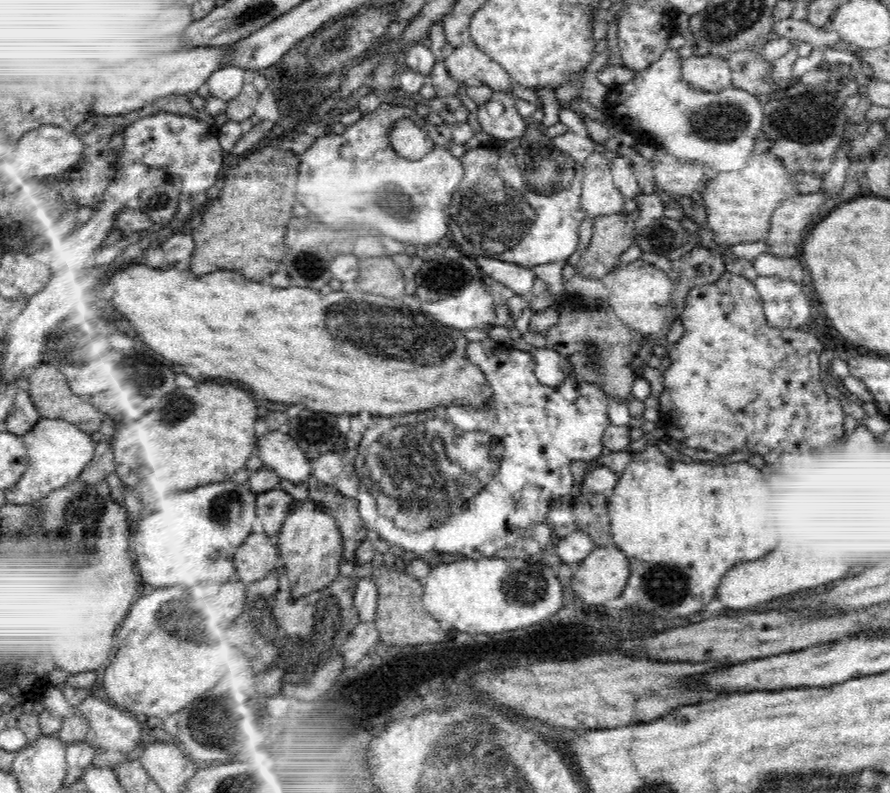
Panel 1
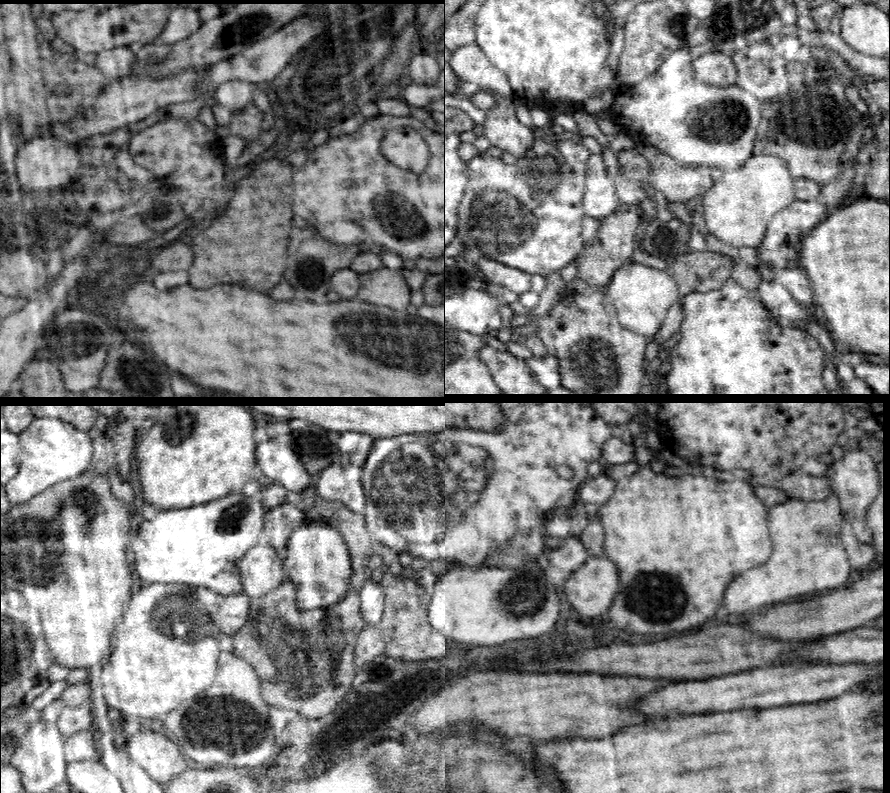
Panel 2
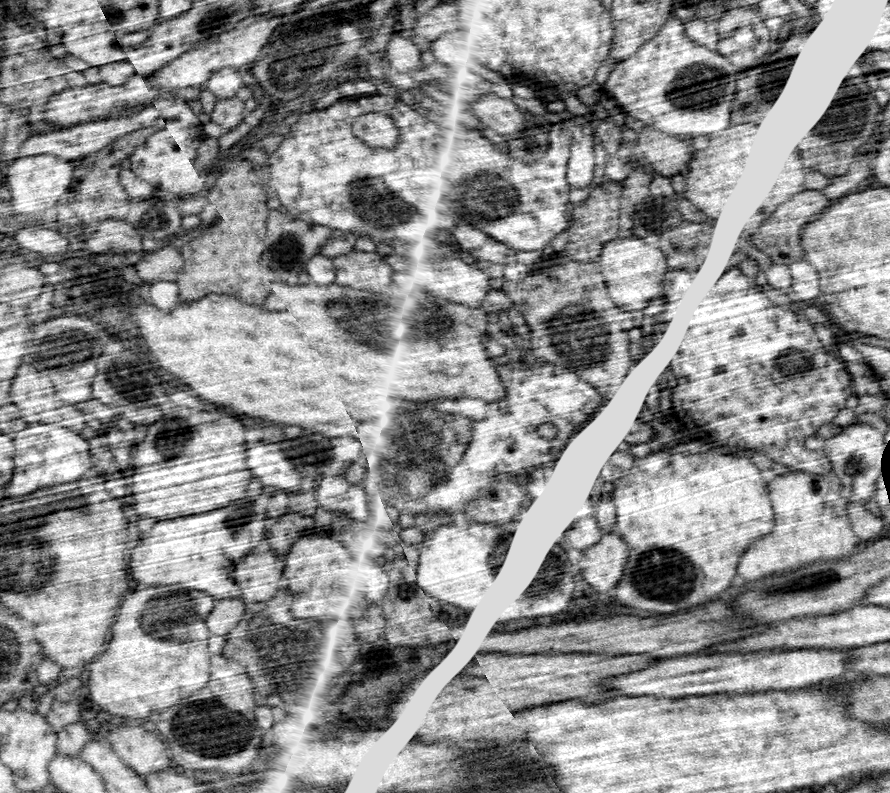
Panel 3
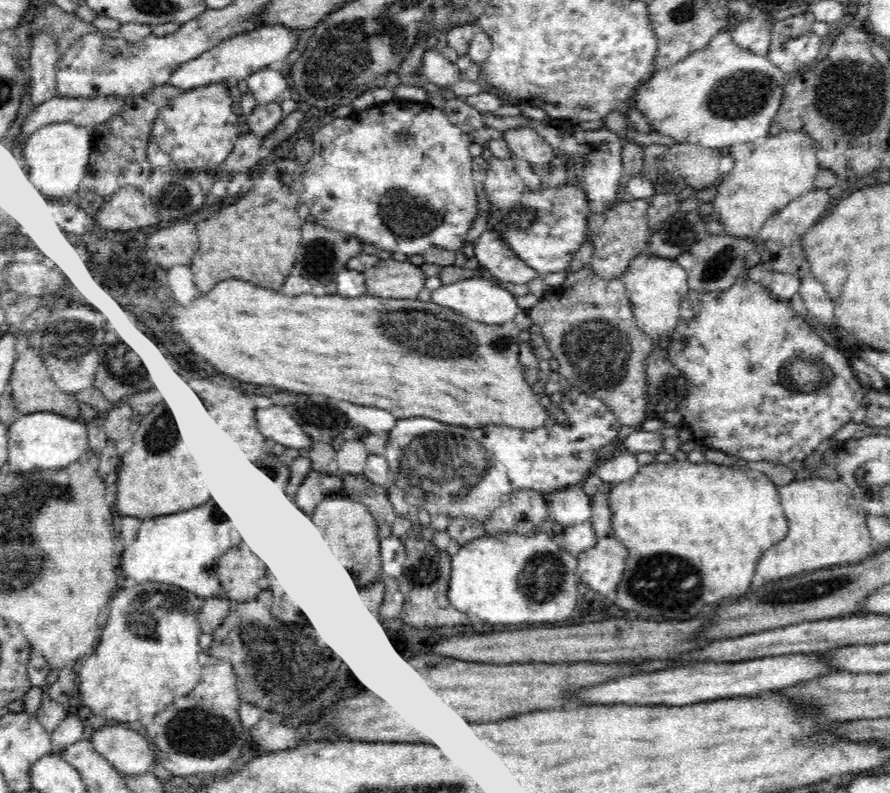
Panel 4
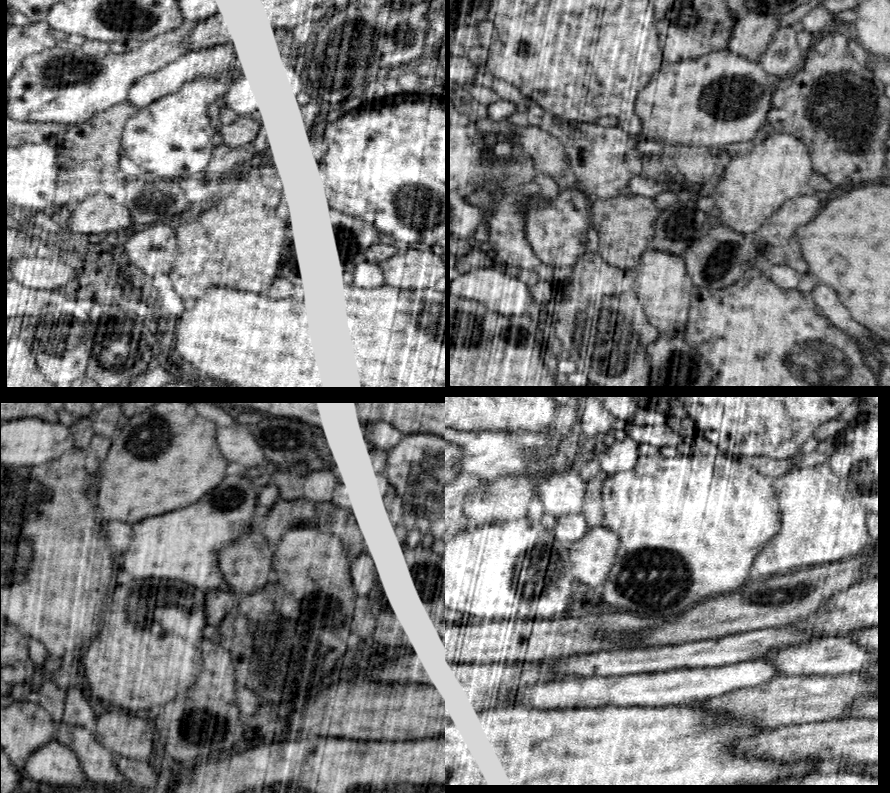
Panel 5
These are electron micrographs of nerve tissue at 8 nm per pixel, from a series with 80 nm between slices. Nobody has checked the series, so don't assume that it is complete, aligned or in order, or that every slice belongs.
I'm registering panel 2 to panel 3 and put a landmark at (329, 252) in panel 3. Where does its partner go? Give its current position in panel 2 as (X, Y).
(353, 270)

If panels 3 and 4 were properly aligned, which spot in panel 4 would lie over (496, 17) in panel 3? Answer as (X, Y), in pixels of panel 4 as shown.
(519, 41)

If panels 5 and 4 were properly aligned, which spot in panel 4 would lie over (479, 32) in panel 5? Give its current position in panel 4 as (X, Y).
(474, 40)

